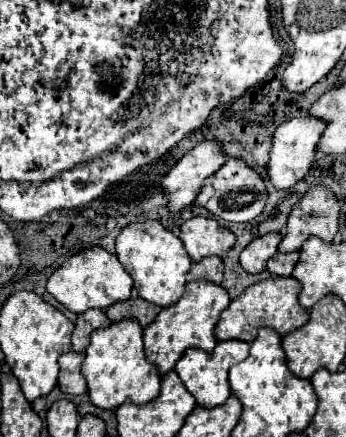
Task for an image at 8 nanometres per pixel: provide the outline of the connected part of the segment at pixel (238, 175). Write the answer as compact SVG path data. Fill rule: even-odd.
M229 159L213 177L205 181L195 203L203 205L205 209L209 209L211 213L215 213L225 221L245 223L245 221L253 221L263 213L267 199L269 199L269 193L265 189L265 181L261 179L259 171L247 165L243 159Z

